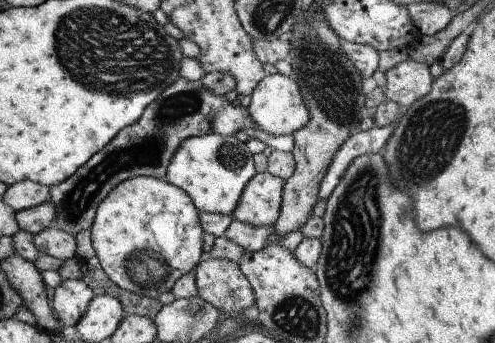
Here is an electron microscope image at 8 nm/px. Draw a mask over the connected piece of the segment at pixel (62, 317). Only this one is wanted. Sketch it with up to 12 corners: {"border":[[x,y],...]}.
{"border":[[81,279],[54,287],[51,310],[72,327],[94,297]]}

